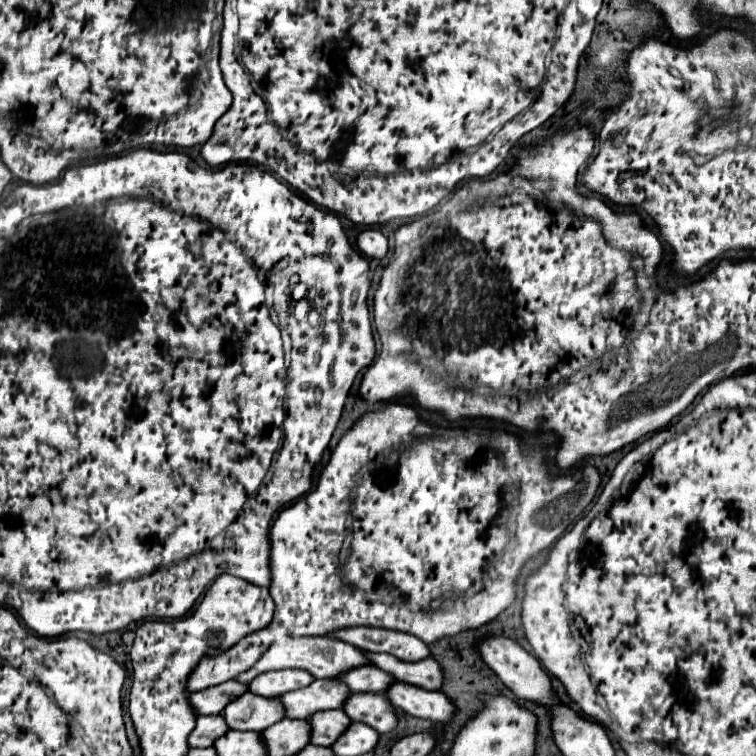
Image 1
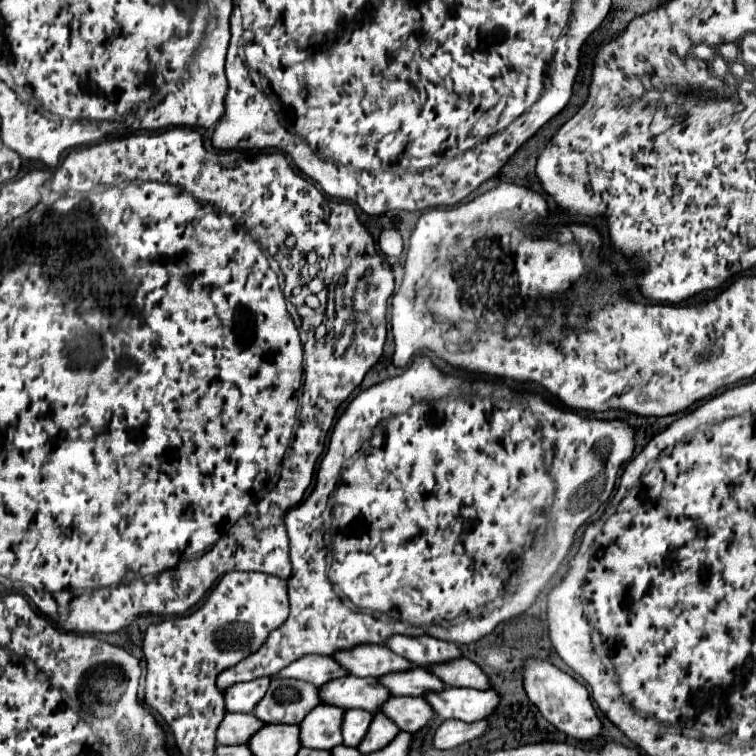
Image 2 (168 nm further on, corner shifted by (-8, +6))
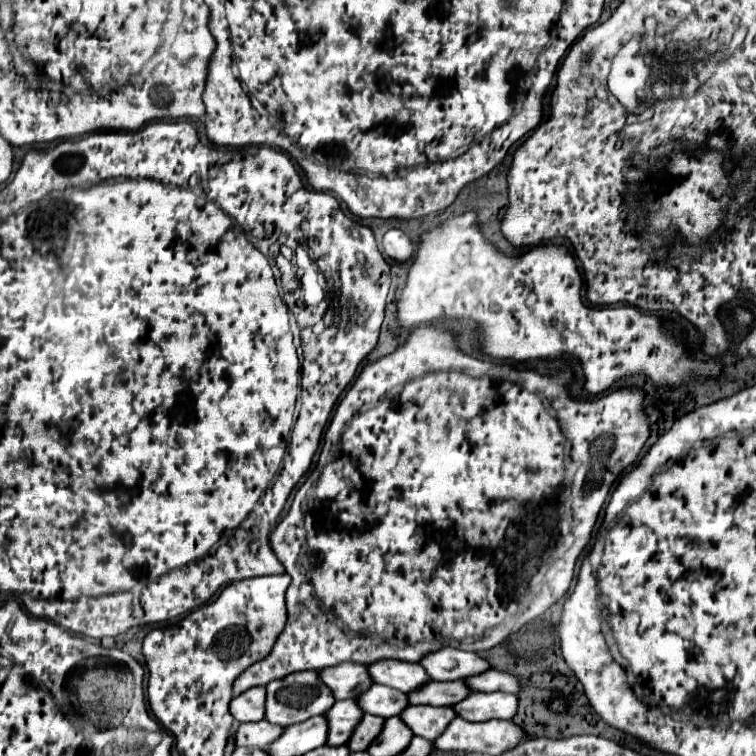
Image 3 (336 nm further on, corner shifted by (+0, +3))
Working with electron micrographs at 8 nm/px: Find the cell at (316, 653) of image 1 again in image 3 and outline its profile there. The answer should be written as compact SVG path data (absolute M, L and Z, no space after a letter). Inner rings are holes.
M380 659L380 663L368 665L368 675L372 675L374 683L394 687L398 691L410 693L420 685L428 683L430 677L418 663L408 661L394 661L394 659Z

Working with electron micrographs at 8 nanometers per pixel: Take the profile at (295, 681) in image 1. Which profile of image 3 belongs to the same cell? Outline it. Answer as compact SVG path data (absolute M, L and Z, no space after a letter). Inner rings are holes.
M344 663L344 665L328 667L320 671L320 679L324 679L324 685L330 687L336 701L352 699L356 697L356 693L366 691L372 685L366 667L360 663Z

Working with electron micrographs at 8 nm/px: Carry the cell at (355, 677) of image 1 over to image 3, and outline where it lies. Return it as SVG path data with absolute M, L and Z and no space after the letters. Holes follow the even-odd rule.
M430 681L424 683L420 691L412 691L412 695L408 695L408 703L450 707L462 701L466 695L468 695L468 687L462 681Z

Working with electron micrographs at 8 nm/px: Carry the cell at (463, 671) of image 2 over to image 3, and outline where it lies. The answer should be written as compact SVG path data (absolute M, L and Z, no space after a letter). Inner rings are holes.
M488 669L480 675L472 675L464 683L468 683L470 691L484 691L484 693L492 693L492 691L516 693L516 691L520 691L520 685L516 683L516 679L512 675L494 671L494 669Z

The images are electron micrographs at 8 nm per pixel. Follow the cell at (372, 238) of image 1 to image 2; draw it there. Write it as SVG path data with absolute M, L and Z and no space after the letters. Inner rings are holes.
M384 230L380 234L380 248L386 256L392 256L392 258L398 258L404 250L404 244L402 244L402 236L398 230Z

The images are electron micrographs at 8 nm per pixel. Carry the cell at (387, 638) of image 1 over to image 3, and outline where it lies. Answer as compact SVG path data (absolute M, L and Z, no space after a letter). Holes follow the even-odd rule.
M442 647L426 653L418 661L434 681L456 681L470 675L478 675L488 669L488 661L476 653L460 651L456 647Z

